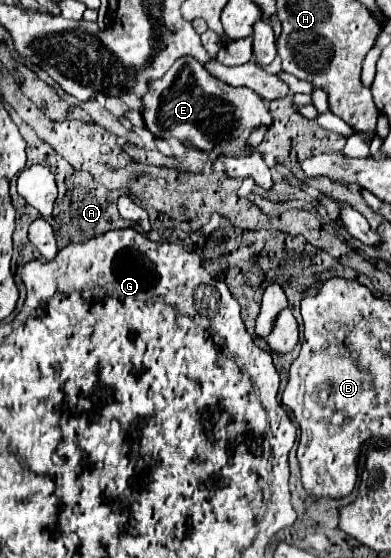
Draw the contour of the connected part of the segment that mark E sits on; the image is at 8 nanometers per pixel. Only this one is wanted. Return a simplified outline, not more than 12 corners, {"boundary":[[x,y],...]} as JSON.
{"boundary":[[182,56],[142,96],[146,128],[212,150],[272,124],[256,92]]}

